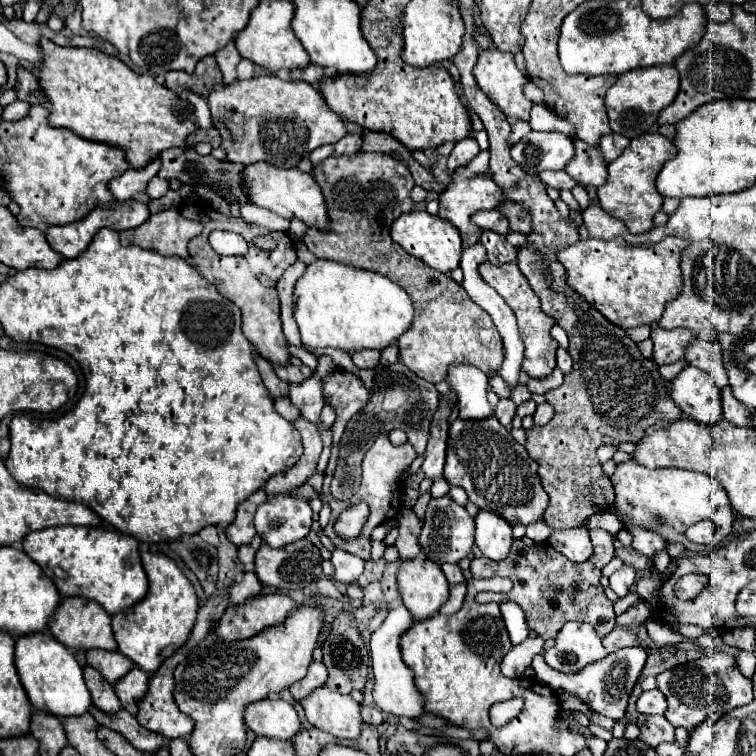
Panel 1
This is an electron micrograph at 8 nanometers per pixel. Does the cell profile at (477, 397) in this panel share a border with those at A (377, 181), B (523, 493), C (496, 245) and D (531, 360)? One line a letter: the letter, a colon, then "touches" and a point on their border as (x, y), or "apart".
A: touches (468, 364)
B: touches (475, 419)
C: apart
D: apart

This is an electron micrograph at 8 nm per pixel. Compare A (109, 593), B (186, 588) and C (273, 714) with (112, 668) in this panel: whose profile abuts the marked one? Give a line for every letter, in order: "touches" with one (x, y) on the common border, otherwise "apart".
A: apart
B: touches (126, 656)
C: apart

